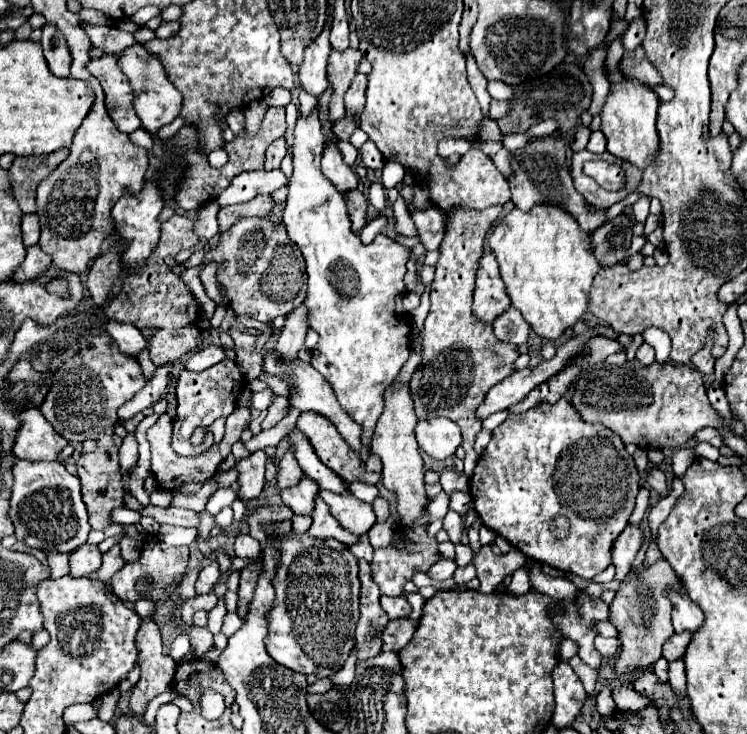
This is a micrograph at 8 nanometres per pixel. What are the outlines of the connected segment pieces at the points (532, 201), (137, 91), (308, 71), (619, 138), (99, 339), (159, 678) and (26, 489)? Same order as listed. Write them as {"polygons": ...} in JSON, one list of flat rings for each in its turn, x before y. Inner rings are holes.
{"polygons":[[[544,137,544,139,534,139,524,149,512,153,514,155,512,157,514,173,512,173,512,177,508,177,510,191,512,191,512,203,522,211,530,211,534,205,542,205,542,203,554,205,554,207,570,213,578,221,578,225,584,233,596,231,598,227,602,227,606,223,606,211,590,205,584,199,584,195,580,191,576,191,572,177,570,177,570,169,566,165,564,147,566,147,564,139]],[[134,43,126,49,122,49,116,57,118,57,120,71,130,79,130,87,134,91,134,109,136,109,136,115,142,119,142,127,148,133,156,133,162,125,172,123,180,115,182,95,168,79,160,59,156,55,152,55,142,43]],[[328,29,322,31,322,35,310,43,306,47,306,53,304,53,304,63,298,71,300,75,300,83,302,83,302,89,314,97,318,97,326,87,328,87,328,79,326,79,326,61,328,61,328,55,332,51,330,47,330,41,328,41]],[[624,79,612,85,610,95,602,109,602,133,608,139,608,153,632,163,640,171,652,165,660,153,660,137,656,131,658,95,636,79]],[[88,335,80,339,80,355,70,359,52,377,52,391,40,407,52,427,70,443,98,439,108,427,118,421,118,407,130,401,142,387,146,377,134,357,124,355,110,335]],[[142,621,144,627,140,627,140,639,136,639,140,647,140,681,130,691,130,711,132,715,144,715,148,709,148,703,158,697,162,691,170,689,170,683,174,681,176,673,176,661,162,653,162,641,160,641,160,629,154,621]],[[16,461,14,485,10,497,10,513,16,527,16,539,30,549,70,553,82,547,90,533,88,511,80,495,80,479,70,475,64,465,56,463,36,463,36,461]]]}

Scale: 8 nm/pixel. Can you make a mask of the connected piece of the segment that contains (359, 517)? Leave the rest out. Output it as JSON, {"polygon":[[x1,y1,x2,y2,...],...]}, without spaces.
{"polygon":[[320,491,320,497,326,501,326,505,330,507,330,515,348,531,352,531,354,535,362,535,366,533,374,523,376,523,376,515,370,503,364,503,360,499,356,499,352,493,348,495,338,495,338,493,330,493,330,491]]}

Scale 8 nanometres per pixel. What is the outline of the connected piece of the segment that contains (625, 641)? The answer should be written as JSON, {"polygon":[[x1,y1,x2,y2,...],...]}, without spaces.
{"polygon":[[664,557,650,567,642,565,638,571,628,571,626,579,620,583,620,589,616,591,616,597,610,605,610,623,616,627,622,645,616,661,618,679,634,669,654,665,656,659,662,655,662,645,674,633,674,627,670,623,672,601,666,597,666,591,682,593,684,587]]}

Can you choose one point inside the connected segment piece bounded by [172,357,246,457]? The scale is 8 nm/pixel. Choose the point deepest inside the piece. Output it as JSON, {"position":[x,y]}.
{"position":[202,397]}

